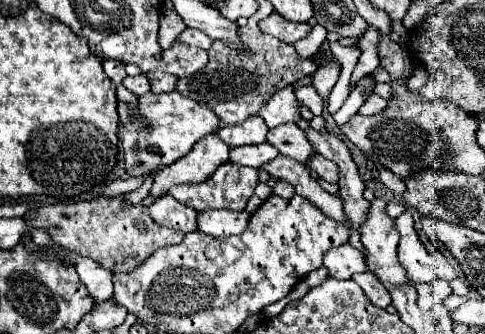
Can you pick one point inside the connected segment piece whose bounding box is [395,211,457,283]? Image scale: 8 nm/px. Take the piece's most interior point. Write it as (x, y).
(421, 266)

